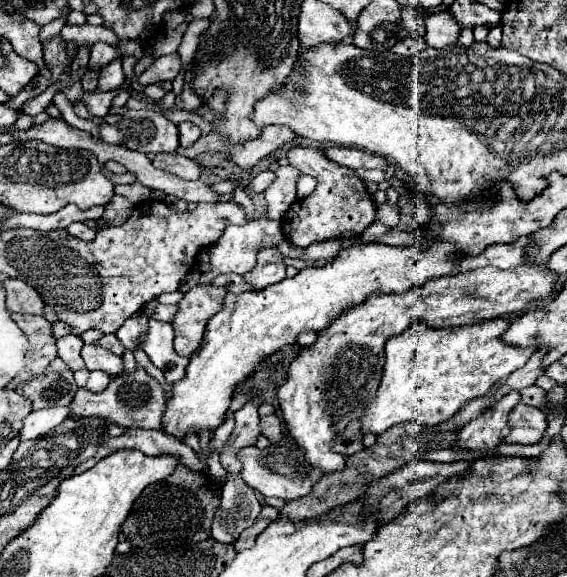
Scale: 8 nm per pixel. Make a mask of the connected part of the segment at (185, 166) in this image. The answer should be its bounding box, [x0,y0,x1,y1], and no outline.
[152,153,200,179]

